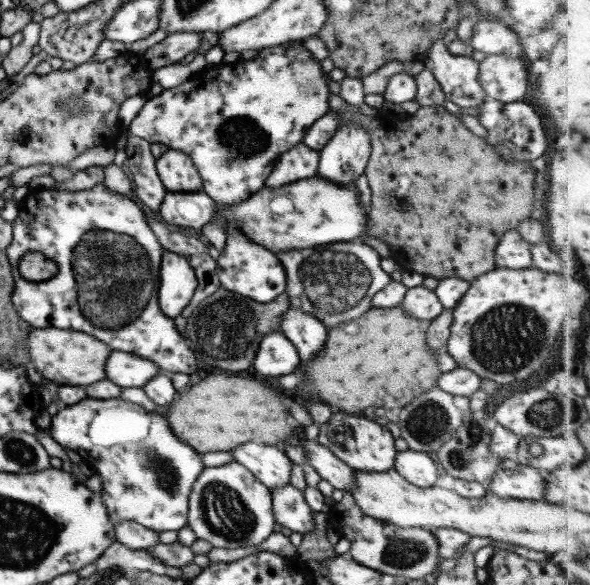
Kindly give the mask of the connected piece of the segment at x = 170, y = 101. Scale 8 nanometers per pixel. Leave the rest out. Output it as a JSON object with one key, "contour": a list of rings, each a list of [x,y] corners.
{"contour":[[[301,40],[291,45],[273,45],[273,47],[265,47],[261,51],[257,51],[257,55],[251,59],[239,59],[235,63],[219,63],[217,65],[206,66],[204,70],[192,75],[181,85],[176,85],[171,89],[151,90],[148,93],[146,102],[141,106],[137,115],[131,120],[126,132],[128,135],[133,135],[144,139],[151,143],[163,143],[168,149],[181,151],[191,158],[202,183],[202,192],[208,195],[209,198],[217,205],[223,204],[224,207],[230,207],[231,204],[237,204],[239,201],[245,201],[251,194],[259,191],[263,187],[263,181],[271,173],[271,167],[277,161],[277,158],[288,149],[295,147],[303,140],[302,134],[305,130],[327,113],[329,105],[327,103],[329,90],[327,89],[328,75],[323,73],[319,61],[315,61],[311,57],[311,53],[305,49],[305,45]]]}

